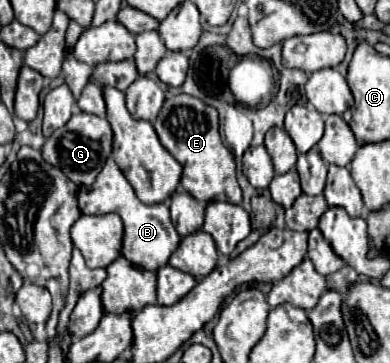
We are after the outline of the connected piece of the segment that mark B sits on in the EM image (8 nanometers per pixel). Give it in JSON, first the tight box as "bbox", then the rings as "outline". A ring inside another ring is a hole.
{"bbox":[78,158,180,270],"outline":[[[108,158],[108,162],[104,164],[104,168],[100,170],[100,174],[96,176],[92,186],[80,186],[78,190],[78,206],[84,214],[108,214],[108,212],[116,212],[122,222],[124,222],[124,240],[122,240],[122,256],[126,260],[130,260],[134,266],[142,268],[142,270],[158,270],[162,266],[168,264],[172,252],[178,248],[180,244],[180,236],[172,226],[170,220],[170,212],[168,212],[168,204],[142,204],[136,194],[134,188],[130,186],[130,182],[126,180],[126,176],[120,172],[120,168],[116,166],[116,162],[112,158]]]}

